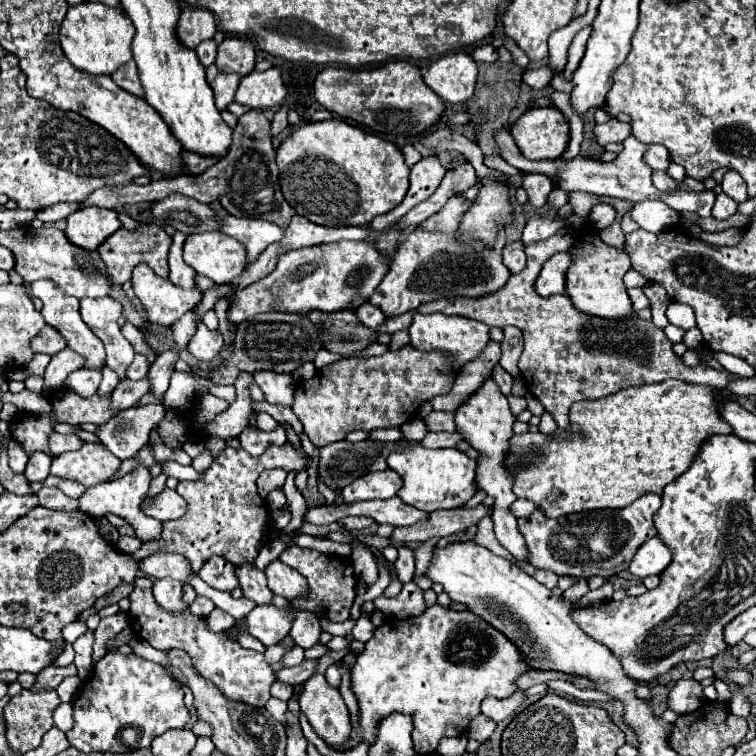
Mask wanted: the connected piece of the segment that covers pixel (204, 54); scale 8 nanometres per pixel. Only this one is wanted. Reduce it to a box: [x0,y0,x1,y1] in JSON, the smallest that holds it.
[196,39,216,67]

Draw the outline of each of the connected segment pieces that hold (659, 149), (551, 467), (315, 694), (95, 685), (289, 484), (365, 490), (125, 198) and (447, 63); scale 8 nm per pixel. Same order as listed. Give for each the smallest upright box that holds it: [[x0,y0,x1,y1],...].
[[644,145,670,171],[506,379,732,517],[300,673,350,745],[66,653,190,753],[282,471,308,535],[342,469,402,503],[82,111,292,229],[424,53,478,103]]

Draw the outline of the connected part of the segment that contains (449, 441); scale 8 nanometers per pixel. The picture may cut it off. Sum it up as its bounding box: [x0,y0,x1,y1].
[420,433,462,449]

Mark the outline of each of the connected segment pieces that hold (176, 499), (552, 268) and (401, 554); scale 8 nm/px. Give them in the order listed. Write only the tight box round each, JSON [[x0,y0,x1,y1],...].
[[140,489,186,521],[534,253,572,297],[394,547,414,583]]

